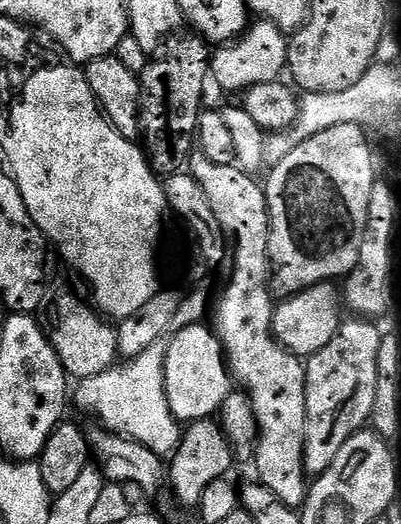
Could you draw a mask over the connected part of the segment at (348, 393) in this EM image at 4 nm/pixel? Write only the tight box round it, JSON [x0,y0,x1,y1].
[303,320,384,478]

